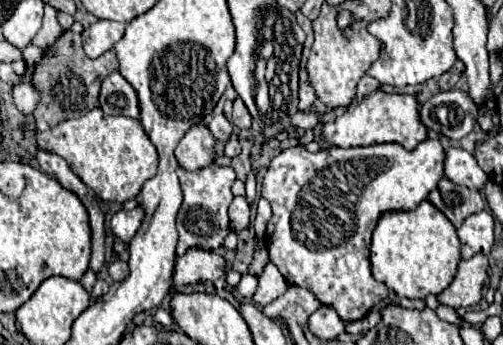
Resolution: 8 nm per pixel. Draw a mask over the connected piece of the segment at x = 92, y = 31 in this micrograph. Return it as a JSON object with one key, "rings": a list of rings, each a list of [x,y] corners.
{"rings":[[[96,21],[88,25],[82,31],[82,41],[84,41],[84,51],[90,59],[100,57],[108,49],[112,49],[124,35],[126,27],[116,21]]]}

